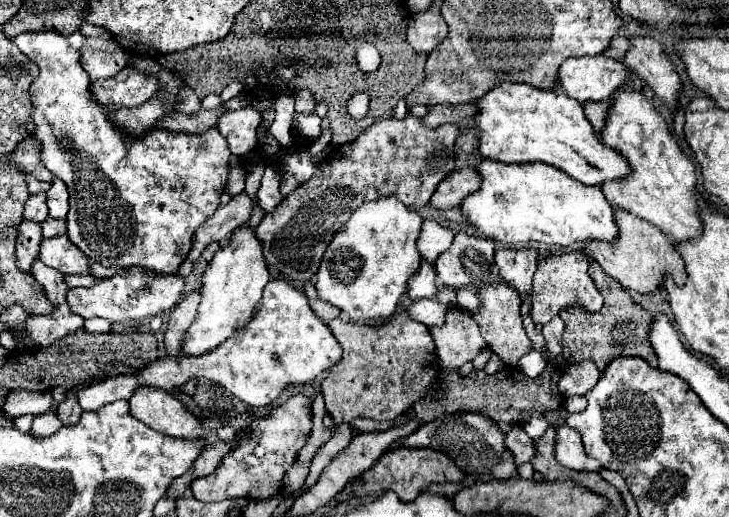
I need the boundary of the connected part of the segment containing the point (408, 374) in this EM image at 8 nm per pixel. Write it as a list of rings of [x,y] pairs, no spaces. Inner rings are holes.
[[[408,311],[398,313],[382,325],[360,325],[334,319],[328,323],[344,349],[338,365],[322,381],[326,409],[334,423],[350,423],[356,417],[392,421],[412,409],[436,379],[440,365],[434,355],[434,341],[428,327],[414,321]]]

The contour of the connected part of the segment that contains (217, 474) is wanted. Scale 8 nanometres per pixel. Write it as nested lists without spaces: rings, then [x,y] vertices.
[[[292,395],[278,409],[270,411],[268,417],[256,419],[250,425],[248,435],[240,437],[236,449],[232,449],[222,465],[212,475],[198,477],[190,489],[198,501],[224,501],[230,497],[262,499],[278,495],[282,489],[282,477],[290,469],[298,449],[306,443],[312,427],[312,401],[306,395]]]

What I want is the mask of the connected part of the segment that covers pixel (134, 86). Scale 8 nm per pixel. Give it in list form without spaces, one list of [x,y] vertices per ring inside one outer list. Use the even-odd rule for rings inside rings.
[[[128,67],[110,79],[94,81],[90,89],[94,99],[108,113],[108,109],[112,111],[118,107],[134,107],[142,101],[148,101],[158,93],[158,81]]]

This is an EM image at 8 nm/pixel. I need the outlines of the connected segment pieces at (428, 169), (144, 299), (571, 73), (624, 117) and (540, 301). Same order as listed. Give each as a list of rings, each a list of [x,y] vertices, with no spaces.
[[[414,105],[410,107],[410,115],[400,121],[376,121],[362,131],[358,139],[338,147],[330,157],[322,159],[316,165],[316,173],[312,167],[312,156],[316,152],[285,154],[282,159],[284,171],[304,185],[284,197],[282,203],[256,227],[256,235],[264,243],[266,263],[272,269],[278,269],[284,279],[308,281],[316,275],[334,233],[366,199],[378,201],[380,197],[396,195],[406,207],[424,207],[436,185],[454,169],[454,141],[458,137],[458,127],[442,125],[438,129],[428,129],[420,121],[422,115],[426,115],[426,107]]]
[[[130,267],[128,273],[108,277],[102,283],[94,287],[76,287],[70,289],[66,299],[74,313],[82,315],[84,319],[92,317],[104,317],[110,323],[124,321],[124,319],[142,319],[148,315],[158,315],[162,311],[168,311],[172,305],[180,301],[180,293],[184,289],[184,279],[174,275],[162,275],[162,277],[148,277],[142,267]]]
[[[604,55],[572,57],[560,65],[554,89],[586,103],[608,99],[626,81],[628,69],[616,59]]]
[[[618,89],[618,93],[614,93],[614,103],[608,109],[600,141],[610,149],[622,153],[622,157],[626,157],[630,165],[630,173],[626,177],[604,181],[600,185],[610,205],[626,209],[640,219],[646,219],[648,223],[660,227],[674,241],[700,237],[702,223],[696,215],[698,205],[694,195],[694,165],[680,151],[678,143],[670,135],[666,121],[654,109],[648,97],[634,89]]]
[[[572,249],[570,253],[552,255],[538,263],[533,276],[532,309],[530,317],[534,325],[546,325],[548,321],[560,313],[564,307],[582,305],[590,311],[598,311],[602,307],[602,295],[598,293],[594,281],[588,275],[588,255],[580,249]]]

